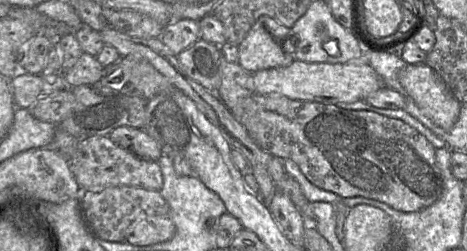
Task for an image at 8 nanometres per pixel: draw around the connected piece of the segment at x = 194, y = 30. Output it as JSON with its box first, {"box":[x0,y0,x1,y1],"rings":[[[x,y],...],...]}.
{"box":[160,18,201,54],"rings":[[[181,18],[166,25],[160,39],[175,54],[190,47],[201,38],[198,21]]]}

